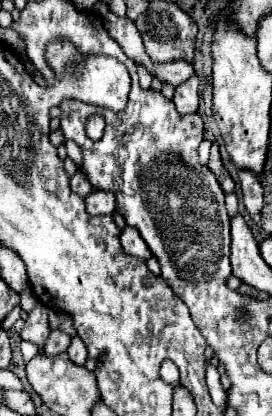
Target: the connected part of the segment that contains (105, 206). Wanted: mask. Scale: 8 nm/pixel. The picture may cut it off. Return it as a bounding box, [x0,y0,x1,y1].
[86,190,116,216]

